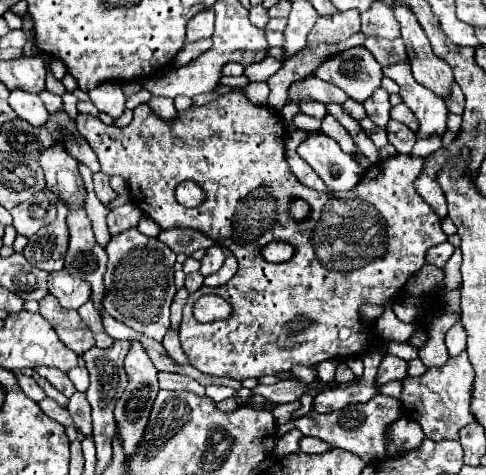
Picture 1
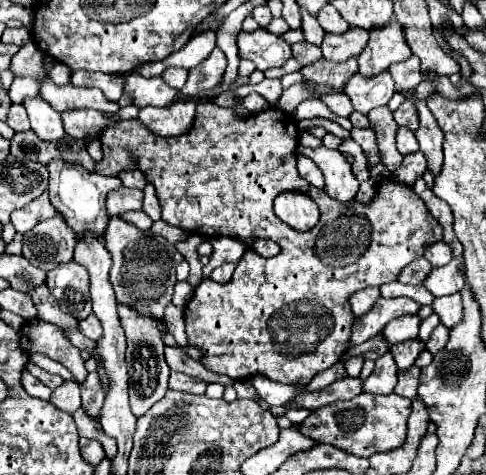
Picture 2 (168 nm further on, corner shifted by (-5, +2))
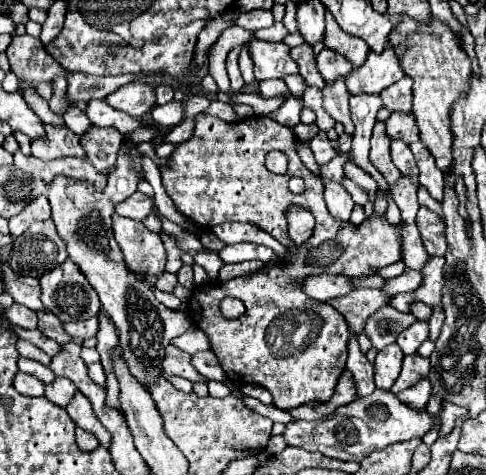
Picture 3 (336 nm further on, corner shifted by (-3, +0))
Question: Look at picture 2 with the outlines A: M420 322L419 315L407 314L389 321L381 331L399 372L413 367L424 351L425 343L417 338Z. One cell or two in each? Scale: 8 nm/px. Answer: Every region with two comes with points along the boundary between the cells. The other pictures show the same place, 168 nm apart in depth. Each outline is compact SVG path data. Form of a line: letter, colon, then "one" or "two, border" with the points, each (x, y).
A: two, border (417, 338), (400, 341), (389, 348)

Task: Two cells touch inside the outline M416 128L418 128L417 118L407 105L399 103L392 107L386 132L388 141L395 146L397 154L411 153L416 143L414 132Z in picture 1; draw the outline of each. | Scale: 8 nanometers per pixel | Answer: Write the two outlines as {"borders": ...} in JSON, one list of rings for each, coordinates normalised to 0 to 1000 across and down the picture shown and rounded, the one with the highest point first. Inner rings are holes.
{"borders":[[[[821,217],[821,221],[807,225],[802,251],[829,259],[829,265],[842,267],[850,278],[860,269],[860,255],[854,240],[831,217]]],[[[809,251],[798,257],[794,278],[798,297],[813,307],[817,324],[840,326],[840,322],[846,322],[856,301],[854,278],[846,276],[842,267],[829,265],[829,259]]]]}

